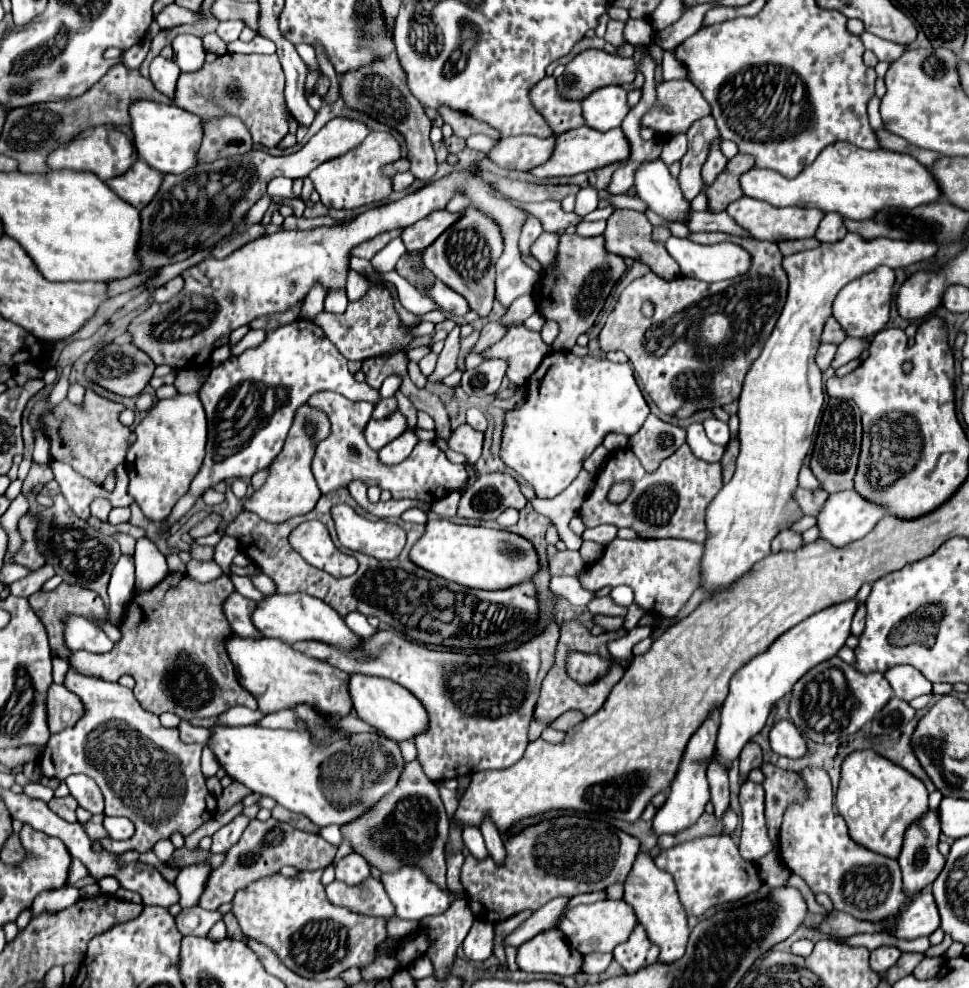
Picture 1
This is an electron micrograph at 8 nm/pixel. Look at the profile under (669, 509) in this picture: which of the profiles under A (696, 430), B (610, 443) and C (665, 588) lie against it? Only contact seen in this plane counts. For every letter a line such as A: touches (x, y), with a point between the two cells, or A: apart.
A: touches (698, 456)
B: touches (618, 449)
C: touches (671, 537)

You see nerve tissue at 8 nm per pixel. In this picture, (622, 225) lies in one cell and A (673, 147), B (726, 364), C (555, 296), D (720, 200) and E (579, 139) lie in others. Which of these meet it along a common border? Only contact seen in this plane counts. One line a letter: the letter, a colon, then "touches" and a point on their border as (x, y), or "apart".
A: apart
B: touches (660, 276)
C: touches (609, 249)
D: apart
E: apart

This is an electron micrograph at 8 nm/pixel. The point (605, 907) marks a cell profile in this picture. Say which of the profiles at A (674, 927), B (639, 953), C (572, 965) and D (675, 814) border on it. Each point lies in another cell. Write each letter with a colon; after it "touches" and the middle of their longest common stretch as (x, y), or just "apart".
A: touches (632, 909)
B: touches (626, 938)
C: touches (568, 942)
D: apart

